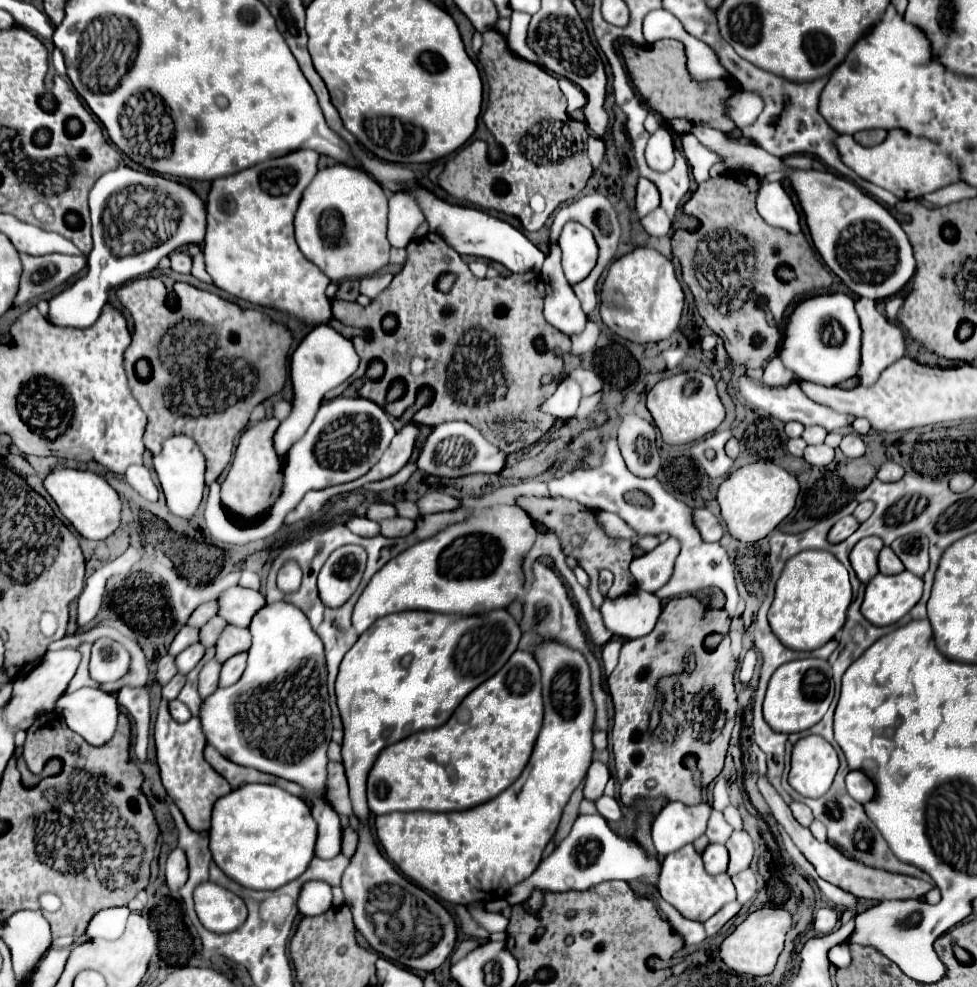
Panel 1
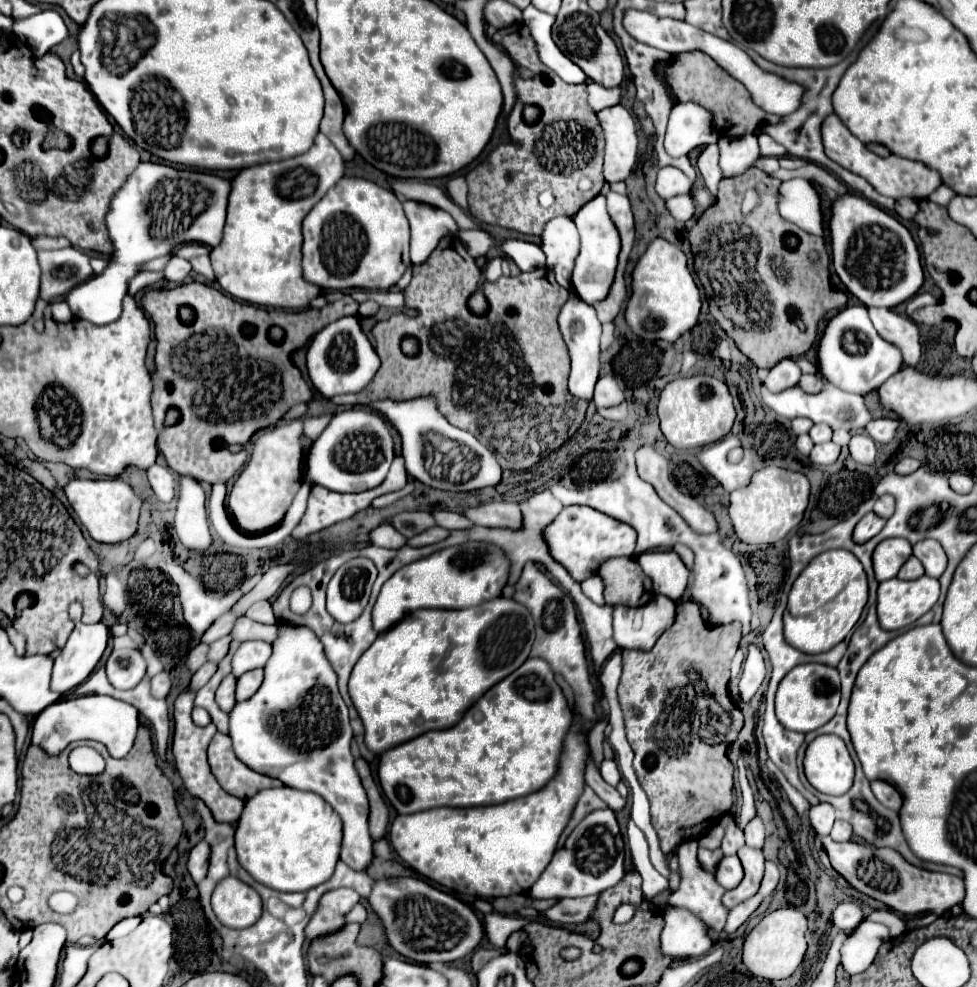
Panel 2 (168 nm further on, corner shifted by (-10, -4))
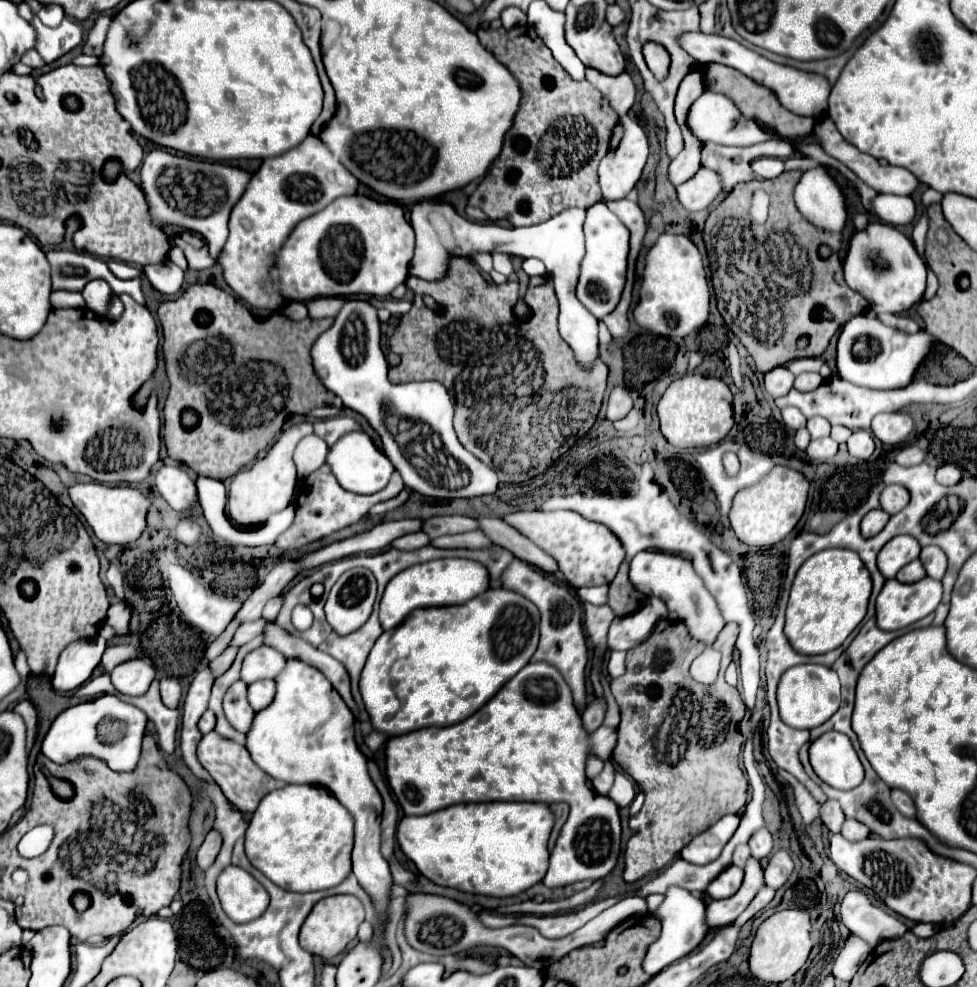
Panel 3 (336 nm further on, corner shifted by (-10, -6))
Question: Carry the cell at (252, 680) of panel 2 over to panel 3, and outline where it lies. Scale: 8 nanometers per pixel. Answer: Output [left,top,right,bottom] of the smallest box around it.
[247,679,275,711]

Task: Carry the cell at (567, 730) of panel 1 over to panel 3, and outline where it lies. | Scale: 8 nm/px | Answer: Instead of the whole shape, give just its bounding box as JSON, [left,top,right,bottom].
[397,803,553,897]

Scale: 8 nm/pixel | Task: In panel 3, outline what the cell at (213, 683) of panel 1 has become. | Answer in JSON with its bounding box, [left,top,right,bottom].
[223,681,255,735]

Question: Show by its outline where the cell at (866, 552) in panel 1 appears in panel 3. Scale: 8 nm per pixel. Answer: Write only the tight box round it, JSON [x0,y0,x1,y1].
[877,535,921,579]

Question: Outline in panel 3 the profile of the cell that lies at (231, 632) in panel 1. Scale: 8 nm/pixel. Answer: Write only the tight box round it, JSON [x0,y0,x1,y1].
[241,645,285,683]

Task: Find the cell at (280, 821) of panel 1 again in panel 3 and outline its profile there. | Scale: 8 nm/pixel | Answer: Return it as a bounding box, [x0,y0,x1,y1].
[245,785,353,891]

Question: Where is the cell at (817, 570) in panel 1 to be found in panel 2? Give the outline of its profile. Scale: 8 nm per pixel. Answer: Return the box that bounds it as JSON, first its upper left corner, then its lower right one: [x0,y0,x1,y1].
[783,549,867,653]

